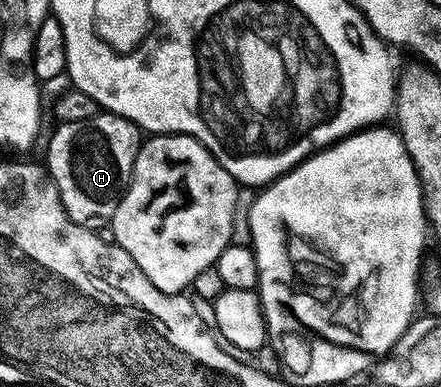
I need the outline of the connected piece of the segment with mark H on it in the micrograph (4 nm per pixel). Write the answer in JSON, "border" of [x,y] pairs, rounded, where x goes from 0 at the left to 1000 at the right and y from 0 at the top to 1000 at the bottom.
{"border":[[[222,292],[202,310],[136,315],[107,370],[102,429],[138,499],[143,537],[186,587],[224,592],[261,558],[320,377],[320,331],[283,302]]]}

